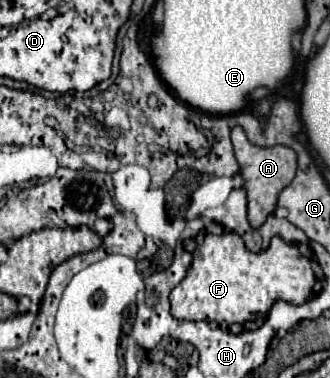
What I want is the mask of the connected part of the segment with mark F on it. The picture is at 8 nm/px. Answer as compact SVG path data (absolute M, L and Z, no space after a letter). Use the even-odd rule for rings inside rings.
M234 232L222 236L206 234L204 242L192 252L192 266L186 278L172 290L172 316L180 320L208 320L218 324L244 324L254 314L268 314L276 300L304 304L314 286L310 260L300 254L296 244L286 244L280 236L264 252L250 252Z

